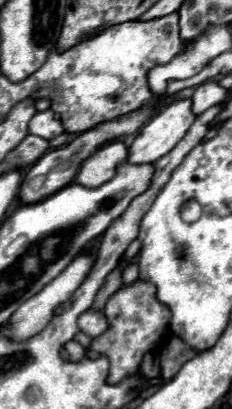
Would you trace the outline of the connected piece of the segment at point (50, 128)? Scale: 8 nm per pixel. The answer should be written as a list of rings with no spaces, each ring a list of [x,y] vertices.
[[[52,109],[38,111],[38,113],[30,119],[28,129],[30,129],[32,135],[40,135],[40,137],[44,137],[44,139],[54,139],[54,137],[58,137],[58,135],[64,131],[62,123],[56,119],[56,115],[54,115]]]

